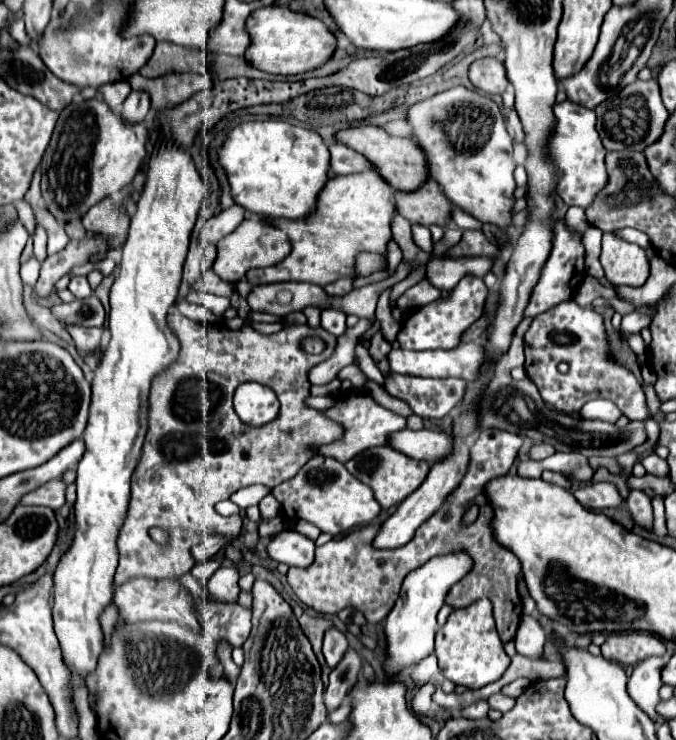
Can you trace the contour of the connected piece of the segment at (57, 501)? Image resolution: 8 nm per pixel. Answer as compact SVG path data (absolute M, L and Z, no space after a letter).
M63 479L45 483L45 487L39 487L37 491L31 491L29 495L25 495L25 499L21 499L21 505L45 505L57 511L65 505L65 489L67 489L67 483Z

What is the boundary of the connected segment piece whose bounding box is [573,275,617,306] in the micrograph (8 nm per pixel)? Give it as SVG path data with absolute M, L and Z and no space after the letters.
M589 275L576 289L573 300L580 306L589 306L596 298L616 298L613 287L603 286L598 279Z

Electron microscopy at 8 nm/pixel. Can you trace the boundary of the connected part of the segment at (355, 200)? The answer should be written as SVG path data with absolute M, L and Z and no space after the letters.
M377 171L329 179L325 191L321 191L317 199L317 215L313 215L313 219L297 223L271 219L271 223L285 231L293 251L277 267L249 271L247 281L251 285L305 281L325 287L341 277L355 277L355 259L363 251L377 253L387 259L387 245L393 241L391 223L397 213L393 197L393 187L389 187L389 183L377 175Z

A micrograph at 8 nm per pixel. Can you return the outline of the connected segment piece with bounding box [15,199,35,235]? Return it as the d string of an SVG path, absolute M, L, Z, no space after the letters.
M21 199L21 201L17 201L17 203L15 203L15 209L17 209L19 219L25 223L25 227L27 227L27 231L29 231L29 235L33 235L35 217L33 217L33 209L31 209L31 205L29 205L25 199Z

